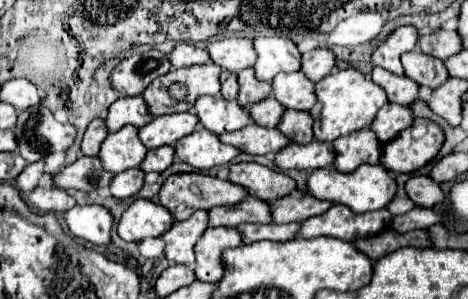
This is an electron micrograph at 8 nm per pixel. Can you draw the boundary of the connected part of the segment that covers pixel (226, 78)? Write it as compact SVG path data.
M222 71L220 73L220 83L222 83L222 95L226 99L236 99L238 97L238 81L236 81L236 75L230 73L230 71Z

